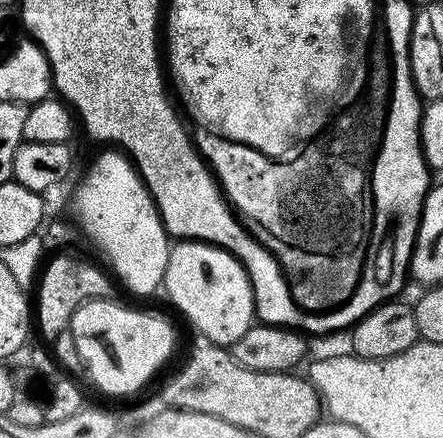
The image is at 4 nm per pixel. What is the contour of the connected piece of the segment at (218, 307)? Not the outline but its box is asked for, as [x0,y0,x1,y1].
[162,240,254,348]

